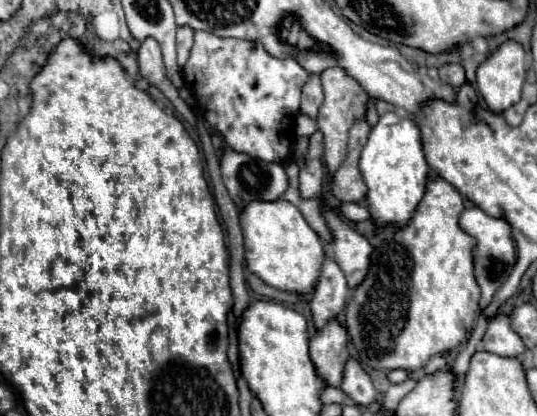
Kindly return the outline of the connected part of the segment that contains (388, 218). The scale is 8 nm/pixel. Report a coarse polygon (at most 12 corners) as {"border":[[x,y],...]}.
{"border":[[379,117],[359,171],[375,225],[405,225],[431,169],[419,125]]}

